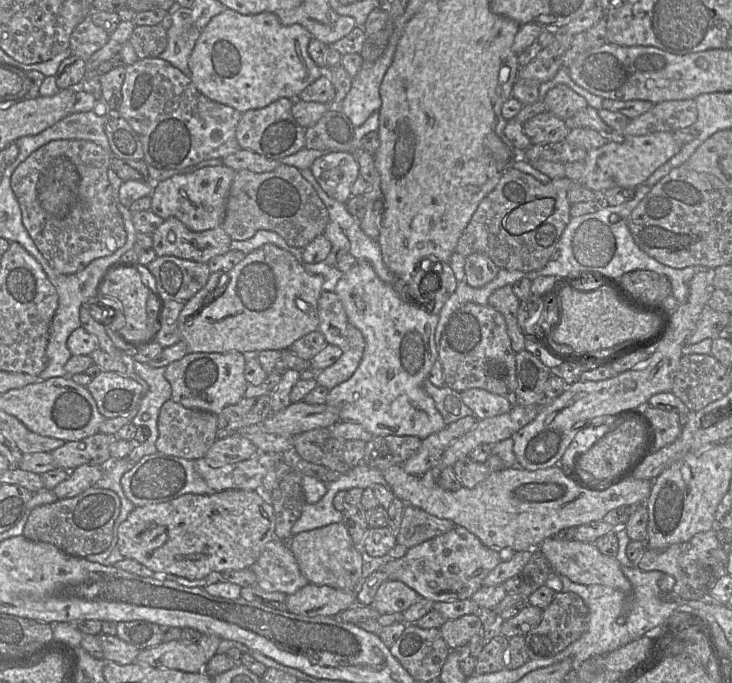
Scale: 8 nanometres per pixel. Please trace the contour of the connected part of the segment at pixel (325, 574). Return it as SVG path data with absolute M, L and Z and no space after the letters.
M342 523L301 532L288 540L301 573L310 584L355 591L362 580L362 554Z

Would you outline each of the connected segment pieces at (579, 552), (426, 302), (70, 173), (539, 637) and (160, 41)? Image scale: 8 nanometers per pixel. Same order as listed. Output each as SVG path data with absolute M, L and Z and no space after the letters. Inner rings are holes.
M557 535L545 539L538 549L545 555L553 571L567 577L574 583L583 585L603 585L624 593L631 593L632 584L622 571L622 565L616 557L606 556L594 543L578 540L562 540Z
M428 256L411 274L396 278L394 288L404 301L421 305L439 316L457 285L458 280L449 263Z
M54 140L34 151L16 168L11 176L11 188L21 208L23 225L49 265L58 273L77 273L83 270L93 260L112 255L117 249L121 248L126 243L124 223L113 200L112 188L107 175L112 157L113 154L111 151L106 151L100 145L89 140Z
M565 591L556 593L551 604L543 609L541 622L524 636L529 660L549 658L563 651L586 632L588 623L589 608L579 595Z
M160 24L135 26L128 41L139 59L157 58L167 47L167 31Z

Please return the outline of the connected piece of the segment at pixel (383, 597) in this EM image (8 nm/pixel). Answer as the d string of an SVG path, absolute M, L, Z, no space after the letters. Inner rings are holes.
M388 580L378 588L370 607L380 615L404 612L420 598L418 593L404 583Z

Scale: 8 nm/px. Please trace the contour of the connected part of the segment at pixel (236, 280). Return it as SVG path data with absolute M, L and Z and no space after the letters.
M265 244L247 254L227 272L210 274L206 285L184 303L178 318L178 328L188 353L240 353L263 350L282 351L301 337L318 330L318 299L323 278L306 272L303 265L288 251L274 244Z

